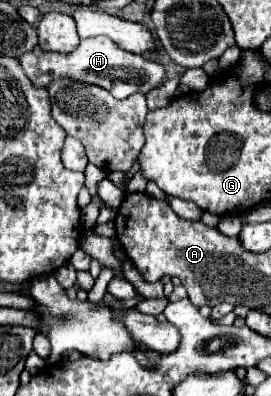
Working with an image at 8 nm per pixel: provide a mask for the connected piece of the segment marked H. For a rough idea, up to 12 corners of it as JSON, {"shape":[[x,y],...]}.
{"shape":[[106,36],[74,54],[24,54],[36,86],[74,78],[116,98],[146,94],[166,78],[156,60]]}

